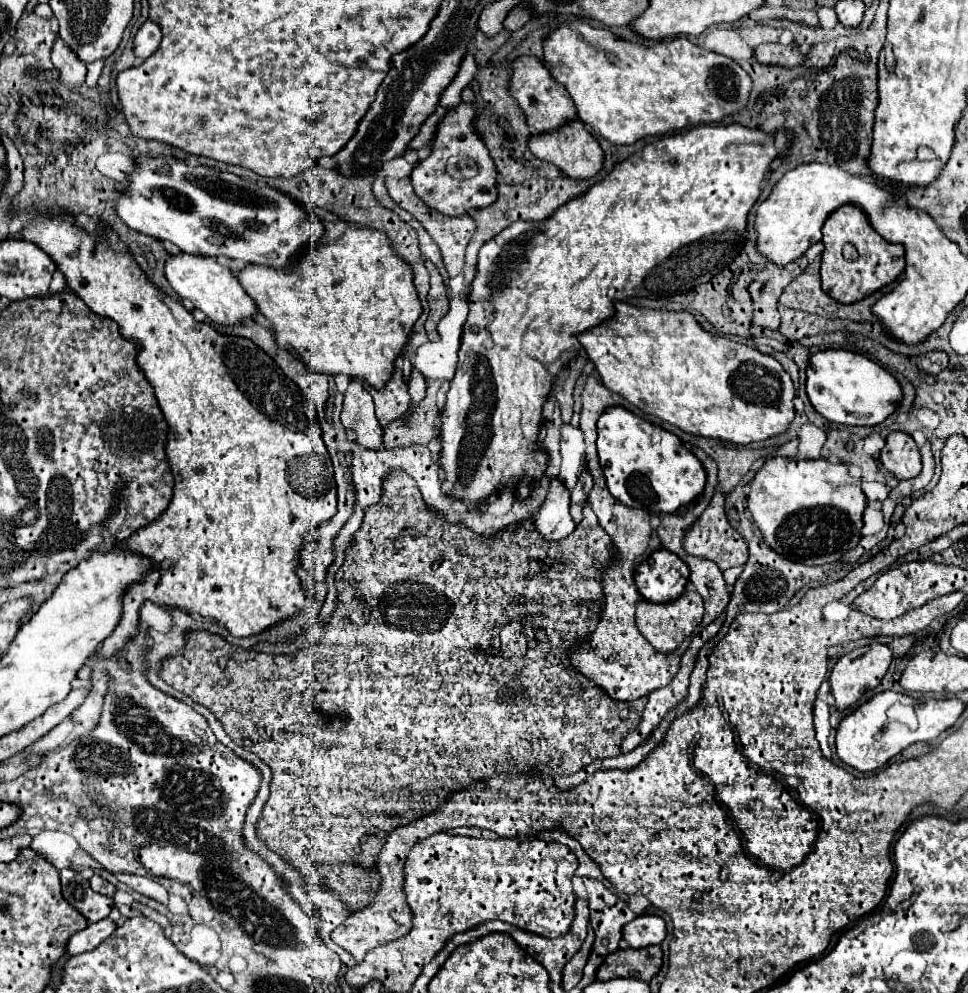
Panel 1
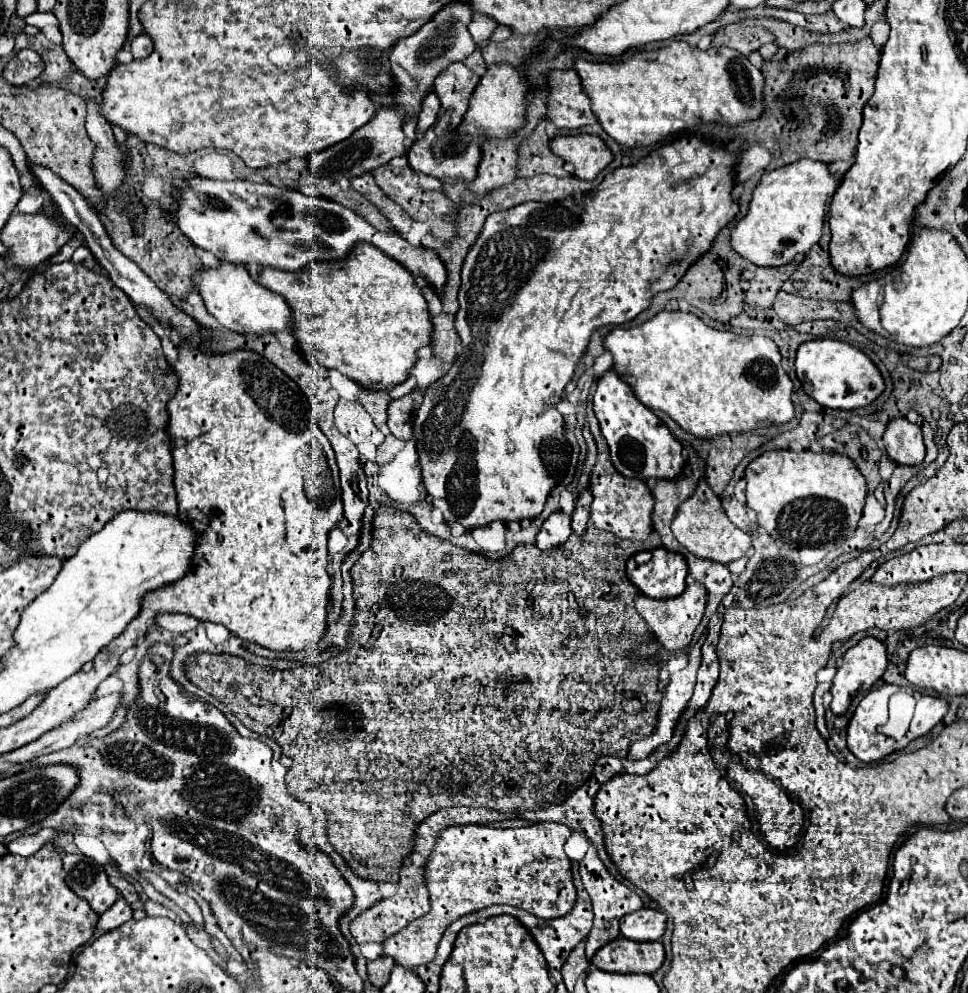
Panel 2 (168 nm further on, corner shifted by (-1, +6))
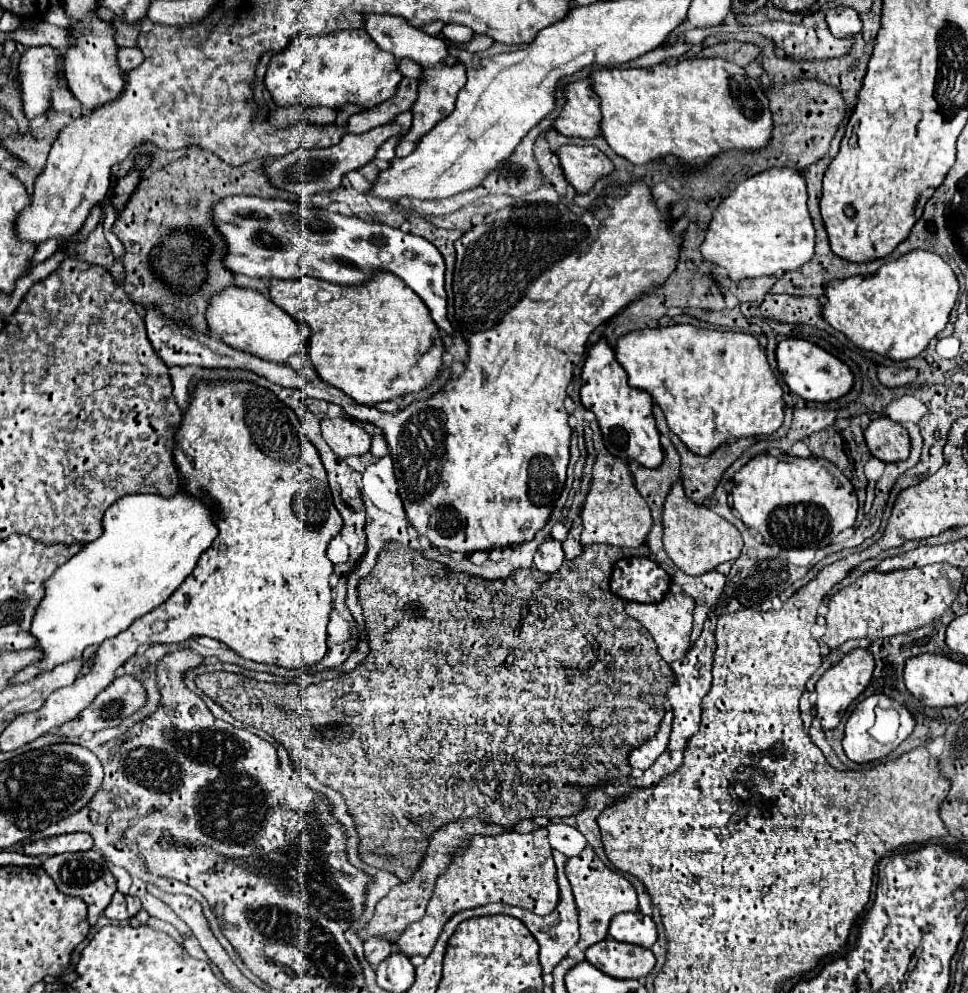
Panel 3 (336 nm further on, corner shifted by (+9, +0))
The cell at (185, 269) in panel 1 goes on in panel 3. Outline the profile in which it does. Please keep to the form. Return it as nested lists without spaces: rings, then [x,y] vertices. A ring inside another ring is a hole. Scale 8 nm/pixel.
[[[225,288],[217,294],[207,308],[207,324],[211,332],[221,338],[227,346],[249,352],[257,358],[285,364],[291,356],[301,356],[305,352],[305,334],[293,316],[283,312],[277,304],[267,300],[261,292],[251,288]]]

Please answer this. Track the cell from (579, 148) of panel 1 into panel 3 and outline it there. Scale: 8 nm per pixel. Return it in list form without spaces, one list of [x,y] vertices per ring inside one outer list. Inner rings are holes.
[[[561,146],[557,156],[569,184],[579,194],[587,194],[597,180],[615,170],[613,162],[595,146]]]

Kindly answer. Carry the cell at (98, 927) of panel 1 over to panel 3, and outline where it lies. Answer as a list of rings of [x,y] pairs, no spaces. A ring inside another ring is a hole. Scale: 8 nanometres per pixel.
[[[115,892],[115,894],[113,894],[111,904],[105,908],[105,916],[107,916],[109,920],[117,920],[117,922],[123,922],[123,920],[129,918],[125,894],[121,894],[121,892]]]

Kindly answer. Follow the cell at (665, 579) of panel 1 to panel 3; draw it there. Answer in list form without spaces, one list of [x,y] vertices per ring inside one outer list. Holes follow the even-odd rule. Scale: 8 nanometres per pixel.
[[[623,558],[613,566],[611,592],[631,602],[659,602],[669,590],[669,574],[651,558]]]

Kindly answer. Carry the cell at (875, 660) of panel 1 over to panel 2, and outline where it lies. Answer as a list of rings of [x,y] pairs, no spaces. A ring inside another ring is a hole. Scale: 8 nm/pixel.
[[[867,636],[861,638],[853,648],[849,648],[843,654],[843,662],[839,664],[831,686],[833,714],[837,716],[845,714],[857,690],[863,684],[865,690],[869,690],[883,676],[885,668],[887,668],[887,652],[881,640]]]

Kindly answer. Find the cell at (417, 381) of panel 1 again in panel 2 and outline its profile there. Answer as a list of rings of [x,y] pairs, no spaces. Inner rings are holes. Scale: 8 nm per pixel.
[[[413,392],[403,396],[403,398],[397,398],[389,404],[389,430],[395,438],[399,440],[411,440],[413,438],[413,430],[411,430],[411,422],[413,422],[413,410],[415,410],[415,398],[413,398]]]

